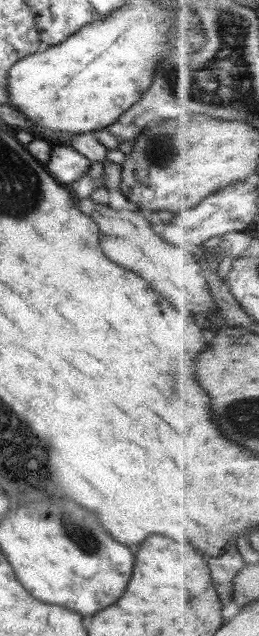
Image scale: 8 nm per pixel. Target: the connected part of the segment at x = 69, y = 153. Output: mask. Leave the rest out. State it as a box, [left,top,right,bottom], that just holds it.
[44,144,91,187]

